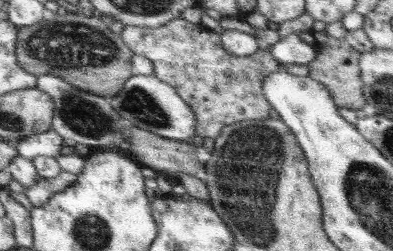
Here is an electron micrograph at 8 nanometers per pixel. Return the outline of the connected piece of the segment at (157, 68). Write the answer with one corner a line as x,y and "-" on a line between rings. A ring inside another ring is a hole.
177,18
163,26
137,27
125,25
120,33
121,41
134,54
141,55
152,62
154,75
159,80
175,87
177,94
191,107
197,119
196,134
204,138
217,138
224,127
247,120
265,120
273,110
262,93
264,78
282,68
271,52
262,45
257,52
247,57
237,57
226,53
223,49
220,34
207,30
201,24
191,24

